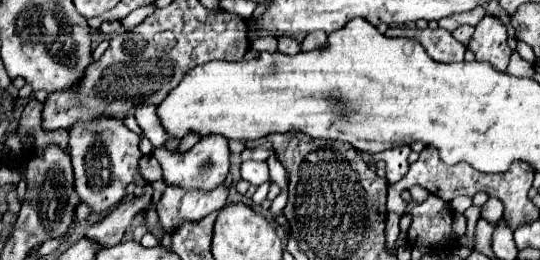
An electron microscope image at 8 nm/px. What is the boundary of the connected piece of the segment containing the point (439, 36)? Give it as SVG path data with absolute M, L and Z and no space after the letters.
M388 27L388 37L412 37L418 39L426 53L436 61L462 61L466 47L452 37L446 29L410 29L410 27Z

